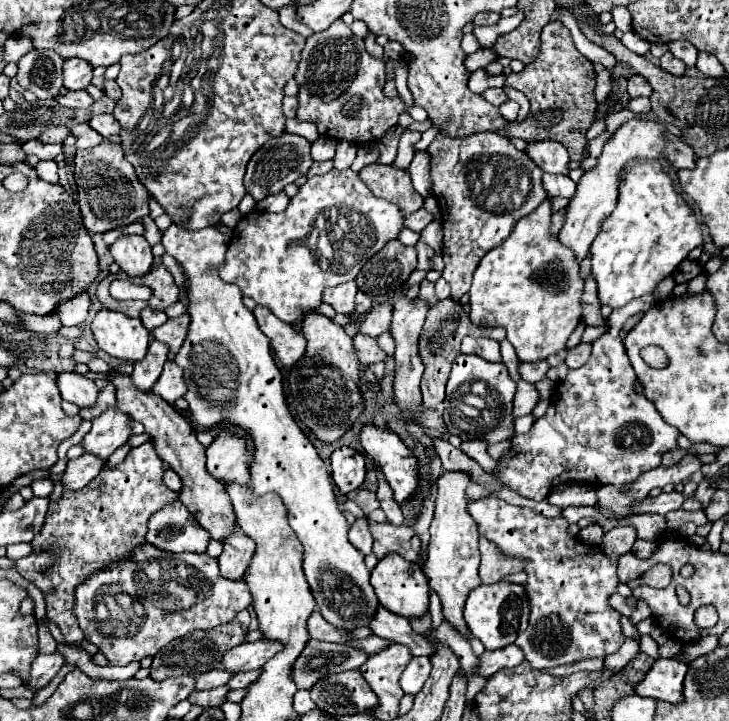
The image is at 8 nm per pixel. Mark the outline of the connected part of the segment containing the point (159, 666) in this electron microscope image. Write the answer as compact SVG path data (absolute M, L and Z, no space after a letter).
M236 619L226 623L226 625L218 625L214 629L206 629L206 631L194 631L182 639L174 639L174 643L170 643L168 647L164 647L152 661L152 667L150 667L150 677L156 679L156 681L162 681L166 677L180 677L180 675L200 675L200 673L206 673L206 671L212 671L220 665L222 661L222 655L240 645L240 643L246 643L246 633L248 629L242 627Z

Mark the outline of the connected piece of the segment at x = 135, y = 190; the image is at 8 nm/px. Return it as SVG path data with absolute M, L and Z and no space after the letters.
M104 141L98 147L78 151L74 165L76 165L74 177L78 187L78 203L80 203L84 227L90 233L106 233L110 229L136 223L150 213L148 209L150 195L144 185L140 187L136 171L126 161L122 147L118 143Z

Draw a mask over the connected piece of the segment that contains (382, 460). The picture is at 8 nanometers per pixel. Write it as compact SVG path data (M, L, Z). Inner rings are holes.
M366 425L362 427L360 443L366 453L382 467L382 473L388 479L398 503L408 501L420 489L418 459L398 435L376 425Z

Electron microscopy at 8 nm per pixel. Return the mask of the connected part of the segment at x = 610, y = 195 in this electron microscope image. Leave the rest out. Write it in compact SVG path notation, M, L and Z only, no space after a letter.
M630 119L624 125L620 125L620 129L606 141L604 151L598 157L596 169L582 175L582 179L578 183L578 189L576 189L576 195L572 197L572 201L568 205L566 223L564 223L562 231L558 233L562 243L572 247L580 261L588 255L588 249L590 249L592 241L596 239L596 235L600 231L602 219L606 215L610 215L610 211L614 209L614 203L616 203L616 197L618 197L618 175L620 175L622 167L634 157L660 159L662 155L670 159L674 169L694 169L696 167L696 155L694 155L692 147L686 145L684 141L680 141L678 137L674 137L672 133L668 133L664 125L654 123L654 121Z

